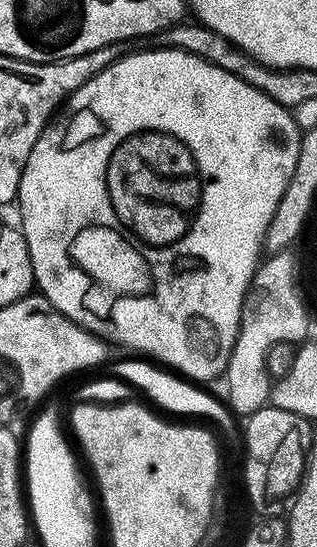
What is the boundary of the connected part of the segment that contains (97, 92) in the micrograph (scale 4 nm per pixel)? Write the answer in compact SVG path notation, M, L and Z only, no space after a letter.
M162 46L154 47L149 49L148 52L128 51L119 59L114 60L105 70L101 70L101 74L97 74L92 80L85 82L85 86L78 88L65 101L58 115L52 119L51 123L43 129L43 133L37 138L37 142L33 146L33 154L29 154L29 162L25 162L25 174L21 174L17 209L19 208L20 214L23 215L21 227L25 234L25 242L29 242L29 258L33 258L33 270L35 271L35 282L38 291L54 308L61 310L61 314L65 314L65 318L77 322L85 330L92 332L94 336L100 336L107 341L108 345L120 344L123 348L132 348L135 351L132 353L143 358L150 358L152 361L174 370L180 377L186 378L188 381L203 382L199 380L215 380L218 376L220 379L226 373L231 351L237 342L243 303L247 301L247 291L251 288L251 280L254 278L256 270L259 269L261 257L265 252L269 222L273 222L273 214L277 214L277 206L281 202L281 198L293 178L293 170L297 166L301 143L301 127L299 128L298 122L291 117L294 116L292 109L282 108L280 104L273 102L273 98L261 94L261 90L253 90L253 86L249 86L249 82L241 82L241 78L229 74L229 70L221 70L221 66L213 66L185 50Z

